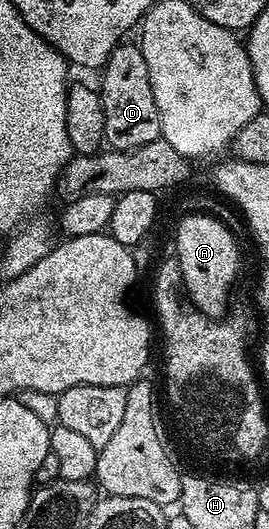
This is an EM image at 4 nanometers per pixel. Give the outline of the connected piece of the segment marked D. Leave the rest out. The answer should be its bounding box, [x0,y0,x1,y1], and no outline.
[100,41,162,150]

